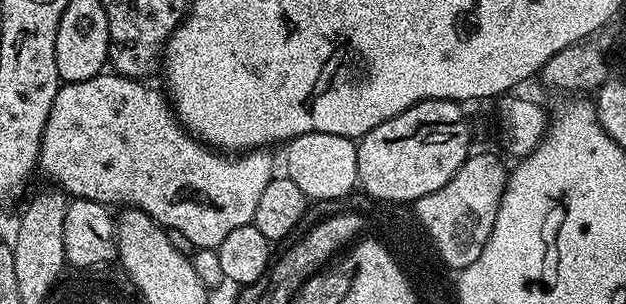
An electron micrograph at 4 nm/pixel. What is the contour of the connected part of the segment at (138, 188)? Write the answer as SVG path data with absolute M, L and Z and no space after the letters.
M102 72L96 74L91 80L79 80L78 82L66 82L57 90L55 104L51 104L51 116L47 120L47 128L43 132L41 141L41 156L39 159L40 173L45 173L50 178L50 183L56 184L70 199L86 198L96 202L114 204L113 202L125 202L126 207L147 212L147 216L155 219L166 231L187 236L187 240L197 248L216 248L220 242L227 240L230 232L235 228L243 228L250 225L255 216L255 208L259 204L259 196L263 196L263 188L275 177L273 170L273 158L264 149L251 150L240 156L226 156L216 149L210 148L204 142L193 137L177 120L177 115L166 95L161 94L151 87L145 86L144 81L136 78L124 78L116 72Z

